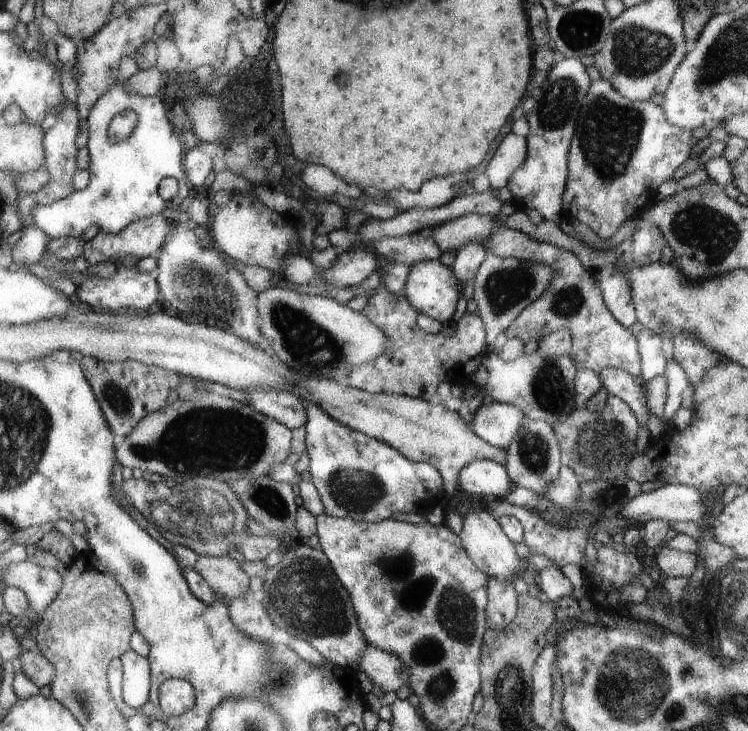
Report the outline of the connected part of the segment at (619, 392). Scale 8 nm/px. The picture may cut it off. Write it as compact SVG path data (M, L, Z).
M613 367L602 368L597 374L608 394L625 402L635 415L639 426L645 428L644 422L649 414L640 378Z

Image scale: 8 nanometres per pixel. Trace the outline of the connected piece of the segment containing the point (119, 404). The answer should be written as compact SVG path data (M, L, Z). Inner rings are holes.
M85 356L80 360L98 397L110 429L114 432L115 444L118 445L149 413L165 408L169 402L171 386L169 386L168 370L139 361L107 362L97 357Z

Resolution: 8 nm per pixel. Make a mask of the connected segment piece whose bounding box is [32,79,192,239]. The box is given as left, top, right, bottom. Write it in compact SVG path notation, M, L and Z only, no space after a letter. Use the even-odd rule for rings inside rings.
M117 79L116 83L94 104L87 117L90 138L87 143L90 156L88 185L64 199L47 205L34 206L32 210L34 223L51 239L81 237L91 226L97 226L99 230L110 233L118 233L133 221L161 214L169 206L169 202L159 196L159 184L167 176L179 182L179 192L172 198L173 206L179 206L192 194L192 186L183 164L186 152L184 142L181 141L181 146L177 148L167 148L167 144L158 139L161 132L165 132L169 126L173 128L172 121L165 114L163 99L159 95L131 94L125 88L125 81ZM157 100L161 100L161 112L157 110ZM129 109L138 114L137 128L129 138L118 143L111 142L108 133L111 121L115 115Z

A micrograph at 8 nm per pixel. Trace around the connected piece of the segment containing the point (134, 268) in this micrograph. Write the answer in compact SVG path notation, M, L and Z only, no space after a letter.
M134 264L130 267L119 265L115 276L109 280L98 275L88 276L82 281L81 286L77 287L75 295L81 302L89 304L93 310L124 308L129 311L151 308L159 300L159 292L160 286L155 274L145 272L138 267L138 264Z

